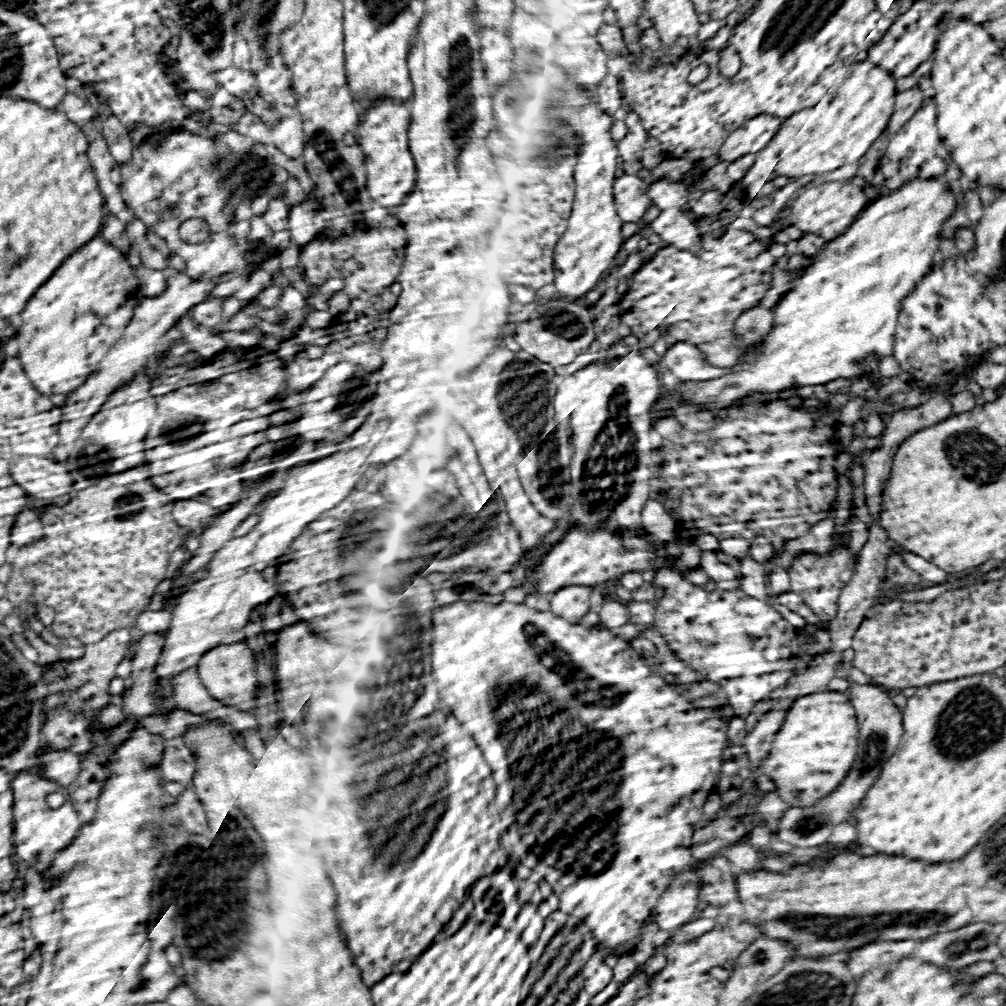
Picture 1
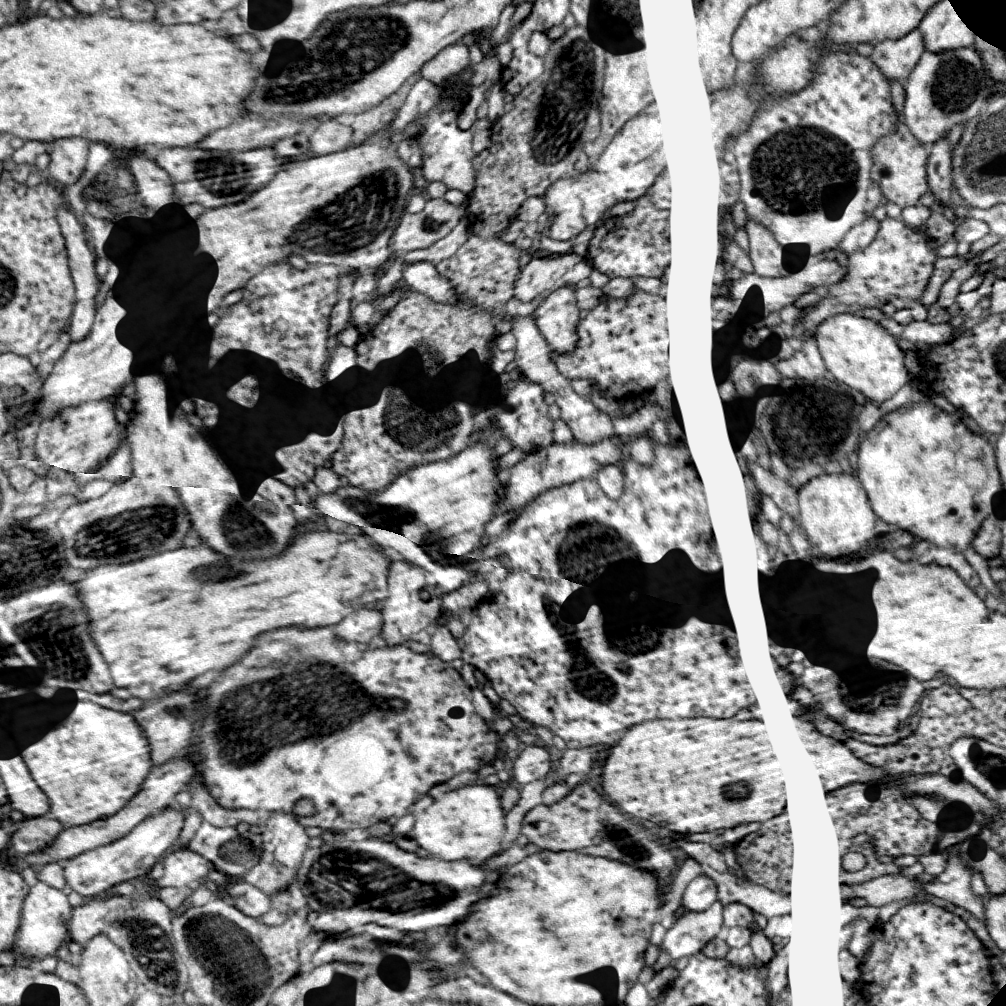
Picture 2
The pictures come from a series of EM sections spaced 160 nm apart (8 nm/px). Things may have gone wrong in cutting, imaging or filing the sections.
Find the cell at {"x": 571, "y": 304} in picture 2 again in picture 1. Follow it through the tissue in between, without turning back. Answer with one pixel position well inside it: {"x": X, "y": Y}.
{"x": 560, "y": 331}

